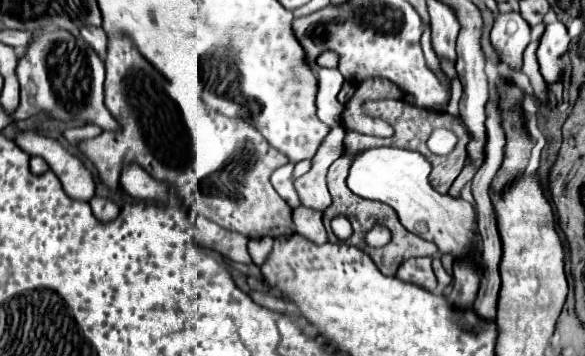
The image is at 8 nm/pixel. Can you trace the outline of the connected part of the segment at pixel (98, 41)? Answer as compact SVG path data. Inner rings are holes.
M80 27L80 35L96 49L96 53L104 59L106 57L106 43L108 43L108 37L104 33L102 27Z

